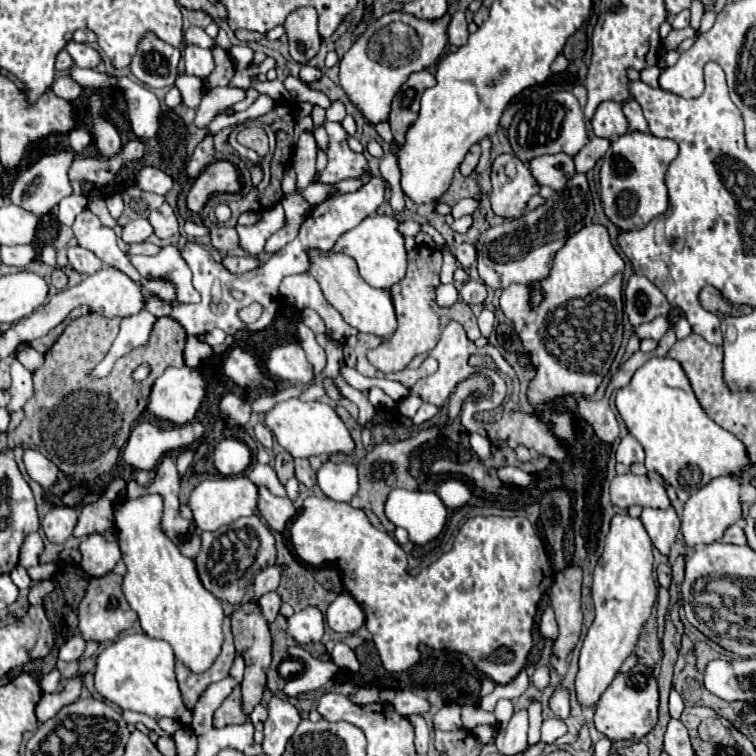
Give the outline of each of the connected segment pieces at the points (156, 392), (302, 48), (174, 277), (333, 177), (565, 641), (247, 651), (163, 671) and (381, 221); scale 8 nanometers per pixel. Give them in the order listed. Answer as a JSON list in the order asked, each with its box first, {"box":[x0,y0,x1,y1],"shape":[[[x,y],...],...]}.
[{"box":[146,366,206,426],"shape":[[[184,366],[184,368],[168,368],[154,382],[146,410],[154,416],[156,422],[166,420],[166,422],[172,422],[174,426],[184,426],[194,418],[204,394],[206,394],[206,380],[202,378],[202,374],[198,370],[188,368],[188,366]]]},{"box":[284,6,322,64],"shape":[[[312,6],[294,10],[284,20],[284,30],[288,36],[290,56],[296,62],[306,64],[308,60],[312,60],[316,56],[322,38],[318,34],[318,14]]]},{"box":[130,244,198,302],"shape":[[[166,244],[156,256],[130,256],[136,270],[144,276],[166,278],[176,286],[178,302],[198,302],[198,290],[192,286],[192,272],[176,246]]]},{"box":[318,122,368,184],"shape":[[[326,122],[328,132],[328,164],[320,172],[318,182],[334,184],[344,178],[360,176],[368,166],[364,154],[356,154],[348,146],[348,132],[342,128],[340,122]]]},{"box":[548,564,582,658],"shape":[[[568,564],[562,572],[554,576],[554,584],[548,588],[550,604],[560,626],[560,634],[554,640],[554,654],[558,658],[566,658],[566,654],[576,646],[582,630],[580,584],[582,568],[576,564]]]},{"box":[232,604,272,716],"shape":[[[244,604],[242,608],[234,610],[232,634],[234,634],[236,654],[240,654],[246,662],[246,672],[242,680],[242,710],[248,716],[254,710],[254,706],[262,700],[262,692],[266,686],[266,670],[270,666],[270,644],[272,644],[268,622],[262,618],[258,604]]]},{"box":[94,634,192,726],"shape":[[[126,634],[98,654],[94,668],[94,686],[98,694],[118,704],[122,710],[142,712],[154,720],[168,716],[188,726],[192,722],[192,712],[180,698],[174,664],[174,652],[164,640],[156,640],[146,634]]]},{"box":[334,214,406,288],"shape":[[[372,214],[366,216],[356,228],[348,230],[338,238],[334,244],[334,252],[344,252],[352,256],[358,262],[362,278],[374,286],[374,288],[392,288],[396,282],[400,282],[406,274],[406,248],[404,248],[404,236],[398,232],[400,220],[398,216],[388,214]]]}]

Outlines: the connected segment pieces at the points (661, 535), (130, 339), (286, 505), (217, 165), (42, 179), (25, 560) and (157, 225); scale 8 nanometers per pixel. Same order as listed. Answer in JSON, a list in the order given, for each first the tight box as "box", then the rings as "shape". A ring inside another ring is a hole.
[{"box":[640,506,680,554],"shape":[[[674,506],[660,510],[660,508],[644,508],[640,516],[644,528],[648,530],[652,544],[662,552],[668,554],[672,542],[676,540],[680,532],[680,518],[674,510]]]},{"box":[90,310,156,378],"shape":[[[144,310],[136,316],[124,318],[120,322],[120,332],[118,332],[108,356],[94,370],[90,370],[90,376],[92,378],[104,378],[112,370],[112,364],[120,356],[128,354],[130,350],[134,350],[138,346],[144,346],[148,342],[148,336],[150,336],[150,330],[152,330],[154,322],[156,322],[156,316],[150,314],[148,310]]]},{"box":[258,486,296,532],"shape":[[[258,486],[258,510],[266,518],[268,526],[272,526],[276,532],[282,532],[286,522],[296,514],[288,498],[274,496],[266,486]]]},{"box":[188,162,238,212],"shape":[[[214,162],[210,164],[192,184],[188,192],[188,208],[192,212],[200,212],[210,196],[218,192],[238,192],[238,172],[230,162]]]},{"box":[10,130,90,216],"shape":[[[72,130],[70,132],[70,150],[58,150],[56,154],[44,154],[38,162],[34,162],[28,170],[24,170],[10,192],[10,200],[12,204],[22,206],[24,210],[36,214],[36,216],[44,216],[48,214],[62,198],[72,194],[72,186],[68,180],[68,168],[74,160],[74,156],[78,154],[78,150],[84,150],[90,144],[90,134],[86,130]]]},{"box":[20,532,42,568],"shape":[[[32,532],[26,536],[24,544],[22,544],[22,550],[20,550],[20,566],[24,568],[30,568],[30,566],[36,566],[38,564],[38,558],[42,554],[42,538],[38,532]]]},{"box":[148,202,178,240],"shape":[[[164,202],[160,208],[152,210],[148,220],[154,226],[154,234],[162,240],[168,240],[170,236],[174,236],[178,232],[178,218],[176,218],[174,208],[168,202]]]}]

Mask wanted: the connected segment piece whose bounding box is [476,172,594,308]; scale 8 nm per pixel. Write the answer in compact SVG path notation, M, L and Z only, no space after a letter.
M576 172L556 194L558 198L548 198L542 206L526 212L524 216L488 228L480 234L476 242L476 262L480 280L492 290L504 290L510 284L528 286L532 290L530 308L536 308L542 300L542 290L538 288L538 284L550 274L550 262L554 254L566 244L572 234L588 226L594 216L594 204L586 174Z

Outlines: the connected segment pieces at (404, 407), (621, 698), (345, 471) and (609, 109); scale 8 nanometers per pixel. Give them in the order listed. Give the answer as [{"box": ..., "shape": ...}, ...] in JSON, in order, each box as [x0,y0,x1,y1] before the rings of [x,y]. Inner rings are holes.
[{"box":[398,396,422,418],"shape":[[[408,396],[406,400],[402,400],[402,402],[398,404],[398,410],[400,410],[402,416],[412,418],[412,416],[416,414],[416,410],[420,408],[420,404],[422,404],[422,400],[420,400],[418,396]]]},{"box":[594,664,658,742],"shape":[[[636,664],[628,674],[620,674],[612,684],[602,692],[596,702],[594,724],[612,742],[616,740],[640,740],[644,738],[658,722],[658,686],[652,674],[652,668]]]},{"box":[318,462,358,502],"shape":[[[348,462],[322,464],[318,470],[318,486],[328,498],[336,502],[350,502],[358,492],[356,466]]]},{"box":[592,102,628,138],"shape":[[[602,102],[592,118],[592,130],[600,138],[614,138],[628,132],[628,120],[618,102]]]}]

